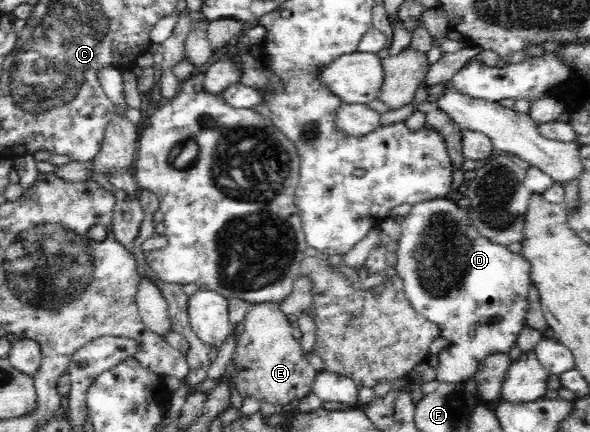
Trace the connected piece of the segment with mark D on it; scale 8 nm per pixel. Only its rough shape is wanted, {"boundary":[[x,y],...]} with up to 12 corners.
{"boundary":[[447,197],[412,205],[395,268],[464,382],[527,326],[531,264]]}

